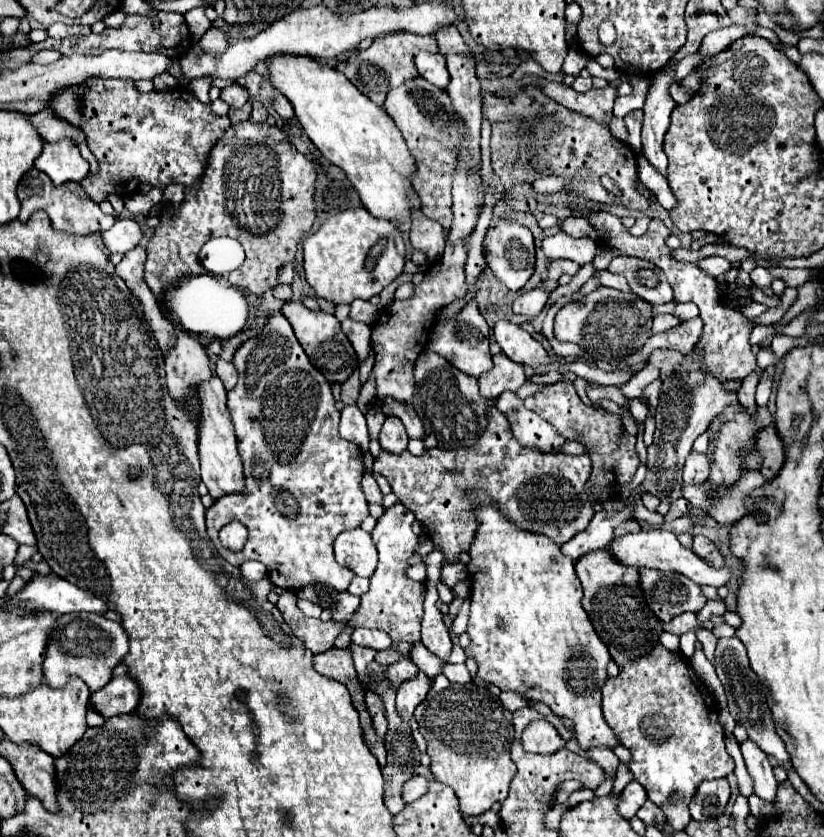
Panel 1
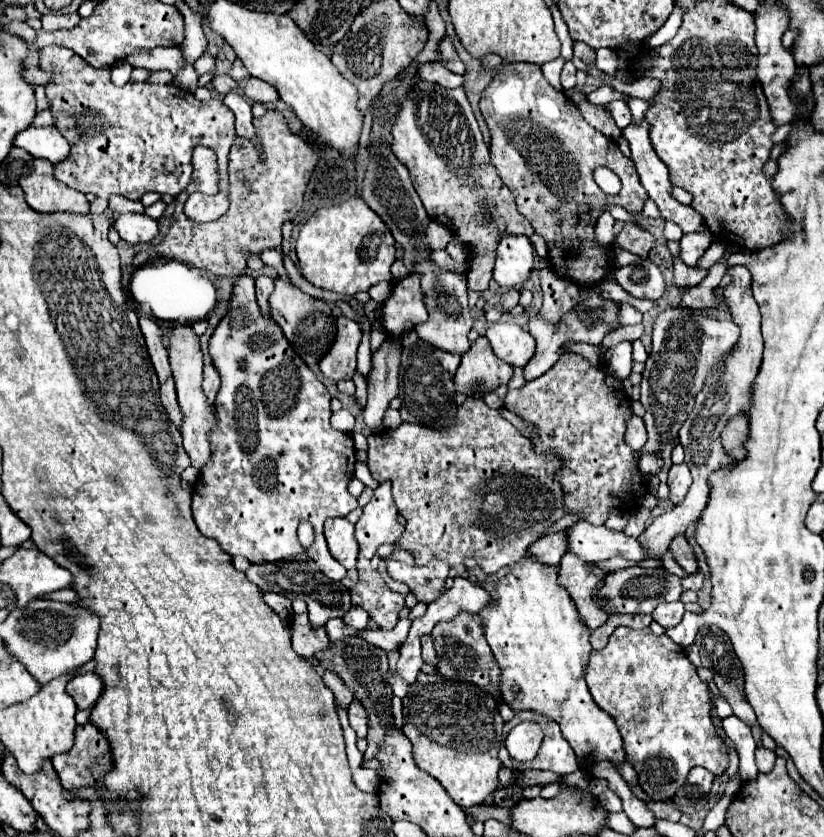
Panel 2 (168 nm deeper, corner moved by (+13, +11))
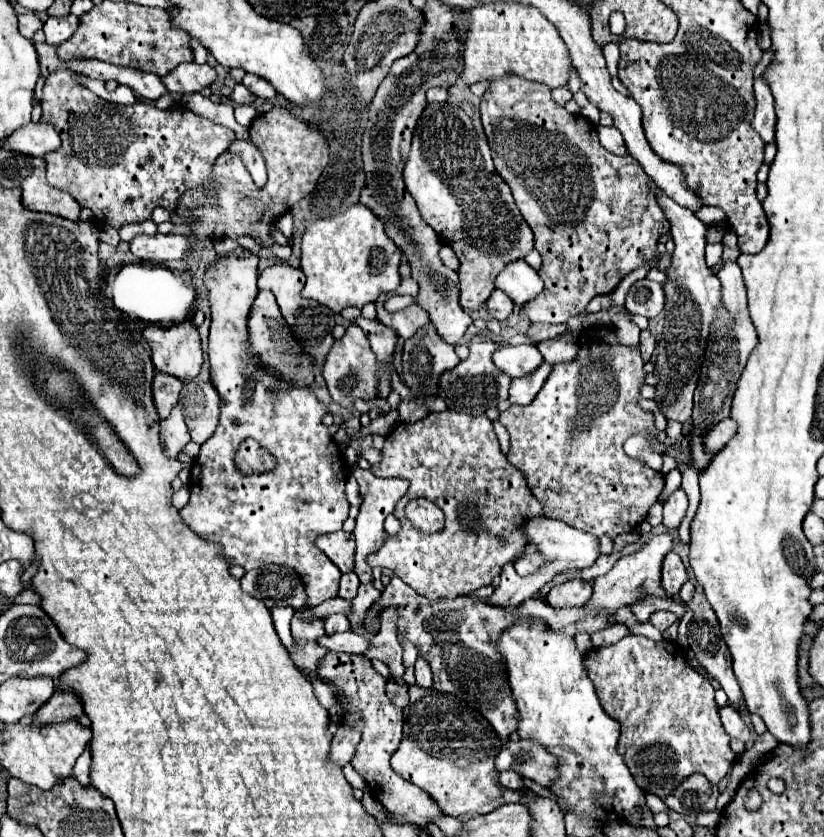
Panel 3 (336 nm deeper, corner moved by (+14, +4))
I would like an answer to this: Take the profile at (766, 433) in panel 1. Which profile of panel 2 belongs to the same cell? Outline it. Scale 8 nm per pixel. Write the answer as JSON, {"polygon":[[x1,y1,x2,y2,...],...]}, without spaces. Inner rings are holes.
{"polygon":[[735,416,735,420,729,422,729,428,725,428,725,436,723,436,725,450,729,450,737,460,745,460,747,458,747,450,745,450,747,436,749,436,747,416]]}

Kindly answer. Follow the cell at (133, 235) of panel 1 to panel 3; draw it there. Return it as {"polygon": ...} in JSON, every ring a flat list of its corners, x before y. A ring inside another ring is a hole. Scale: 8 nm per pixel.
{"polygon":[[138,235,134,237,134,241,130,243,130,251,148,263,164,263,164,261,172,261,172,259,186,259,190,253,192,245,188,235]]}

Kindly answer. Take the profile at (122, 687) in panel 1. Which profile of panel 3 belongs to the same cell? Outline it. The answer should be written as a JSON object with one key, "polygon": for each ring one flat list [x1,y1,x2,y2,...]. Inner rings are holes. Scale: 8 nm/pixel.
{"polygon":[[54,693,50,701,36,711,32,725,42,727,48,723,62,723,68,721,68,717,78,719,82,713,82,703,74,693]]}

